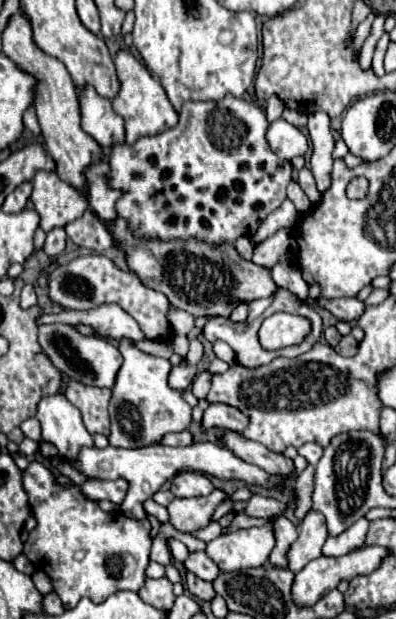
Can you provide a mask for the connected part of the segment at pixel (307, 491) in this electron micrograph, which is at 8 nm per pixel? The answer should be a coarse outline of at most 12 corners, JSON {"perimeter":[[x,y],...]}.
{"perimeter":[[309,464],[295,478],[295,518],[311,510],[315,468]]}

